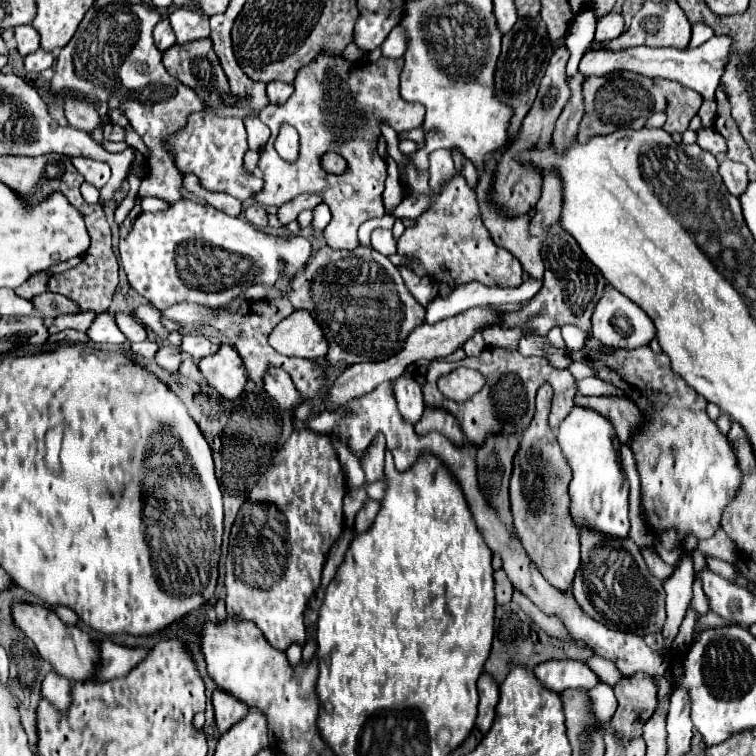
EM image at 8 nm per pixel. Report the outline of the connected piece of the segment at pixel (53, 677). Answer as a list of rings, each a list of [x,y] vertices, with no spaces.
[[[54,671],[44,679],[42,683],[42,697],[60,713],[68,713],[70,703],[72,703],[72,687],[66,679],[56,675]]]

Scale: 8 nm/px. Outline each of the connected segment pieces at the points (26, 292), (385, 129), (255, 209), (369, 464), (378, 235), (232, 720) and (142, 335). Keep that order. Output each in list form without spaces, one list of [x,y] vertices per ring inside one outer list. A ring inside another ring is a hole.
[[[38,273],[38,275],[30,277],[28,283],[22,283],[22,287],[16,289],[16,295],[24,297],[24,299],[32,299],[32,297],[44,293],[44,291],[46,291],[46,281],[48,281],[48,277],[50,277],[48,273]]]
[[[380,123],[380,131],[382,131],[382,135],[384,135],[386,143],[388,143],[388,153],[390,153],[390,155],[396,159],[396,163],[402,167],[402,163],[406,163],[408,157],[398,151],[398,135],[396,135],[396,131],[394,131],[388,123]]]
[[[258,203],[250,205],[248,211],[244,211],[244,215],[246,215],[246,219],[248,219],[252,225],[256,225],[258,229],[264,229],[264,227],[268,225],[268,213],[266,213],[266,209],[264,209],[262,205],[258,205]]]
[[[378,435],[378,439],[370,445],[362,459],[362,469],[366,473],[366,483],[374,483],[382,479],[382,469],[384,469],[384,437]]]
[[[374,229],[372,231],[372,249],[376,249],[378,253],[390,257],[396,253],[396,239],[392,237],[392,231],[388,229]]]
[[[222,689],[214,691],[212,703],[214,703],[216,723],[218,723],[220,733],[226,733],[232,725],[236,725],[246,715],[246,709],[248,709],[246,703],[240,703],[240,699],[236,699],[234,695],[230,695]]]
[[[118,311],[116,323],[128,341],[146,341],[146,327],[132,313]]]

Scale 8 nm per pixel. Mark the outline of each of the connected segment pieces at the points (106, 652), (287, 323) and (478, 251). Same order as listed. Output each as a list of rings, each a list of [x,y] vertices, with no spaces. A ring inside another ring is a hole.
[[[102,641],[100,643],[102,661],[96,667],[96,673],[98,673],[96,679],[108,681],[108,679],[124,677],[142,659],[146,659],[148,653],[150,653],[148,647],[124,647],[124,645],[116,645],[112,641]]]
[[[294,311],[270,333],[270,345],[288,357],[320,359],[328,351],[326,337],[308,311]]]
[[[412,159],[402,169],[402,193],[404,195],[430,195],[430,207],[416,217],[416,225],[406,229],[404,235],[398,239],[398,253],[400,255],[414,255],[420,263],[414,265],[416,275],[432,275],[436,283],[448,283],[452,289],[458,285],[480,281],[484,285],[502,285],[502,287],[516,287],[522,283],[522,265],[518,259],[504,251],[502,247],[494,245],[490,233],[482,223],[482,213],[478,207],[476,193],[466,185],[462,175],[454,175],[452,181],[446,181],[438,193],[430,189],[428,171],[420,171]]]

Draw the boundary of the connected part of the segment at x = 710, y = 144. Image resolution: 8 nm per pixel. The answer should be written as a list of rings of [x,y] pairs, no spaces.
[[[700,129],[698,131],[698,145],[704,151],[710,151],[712,155],[726,155],[726,139],[714,129]]]

